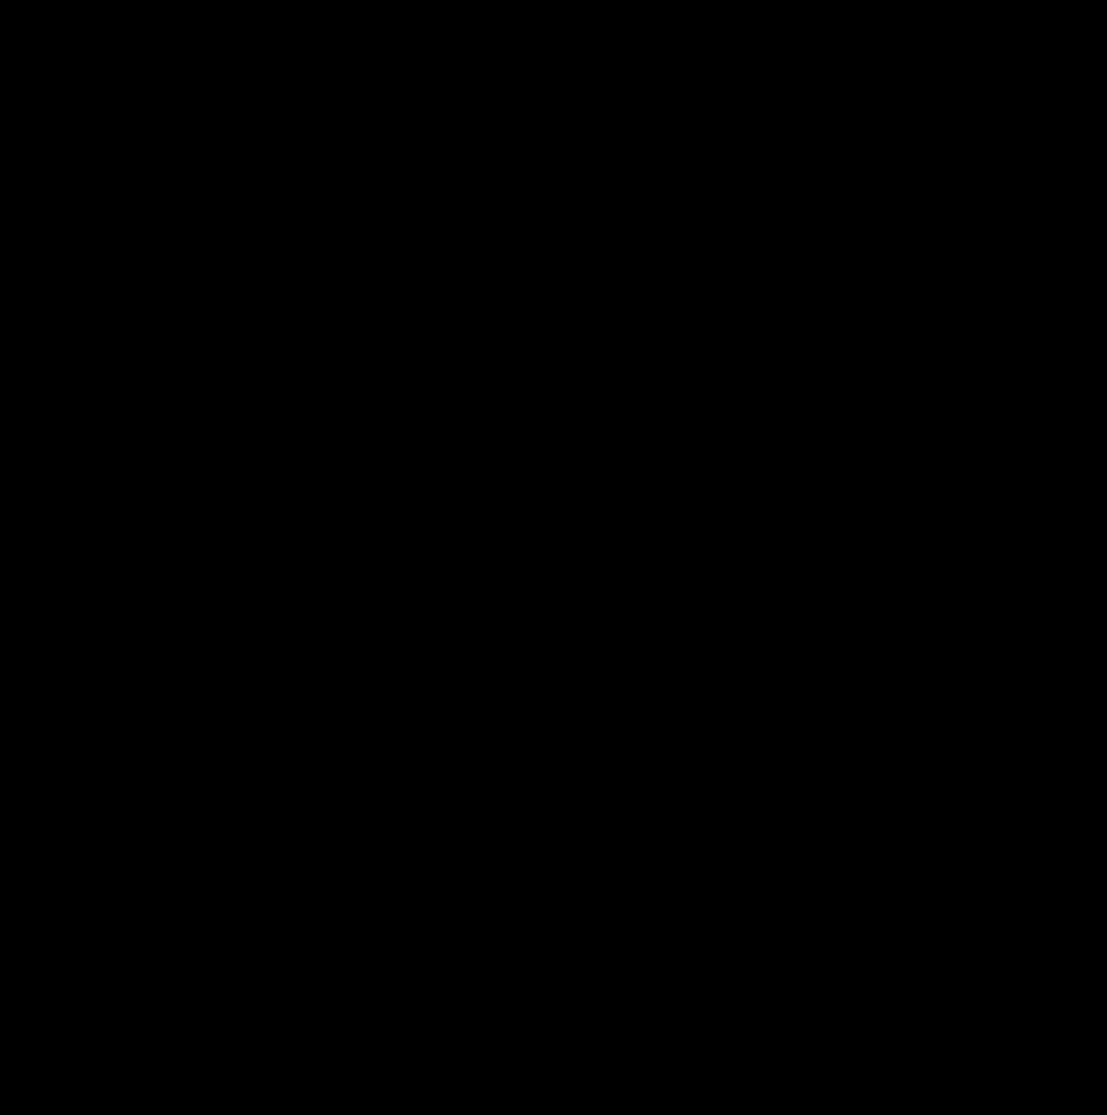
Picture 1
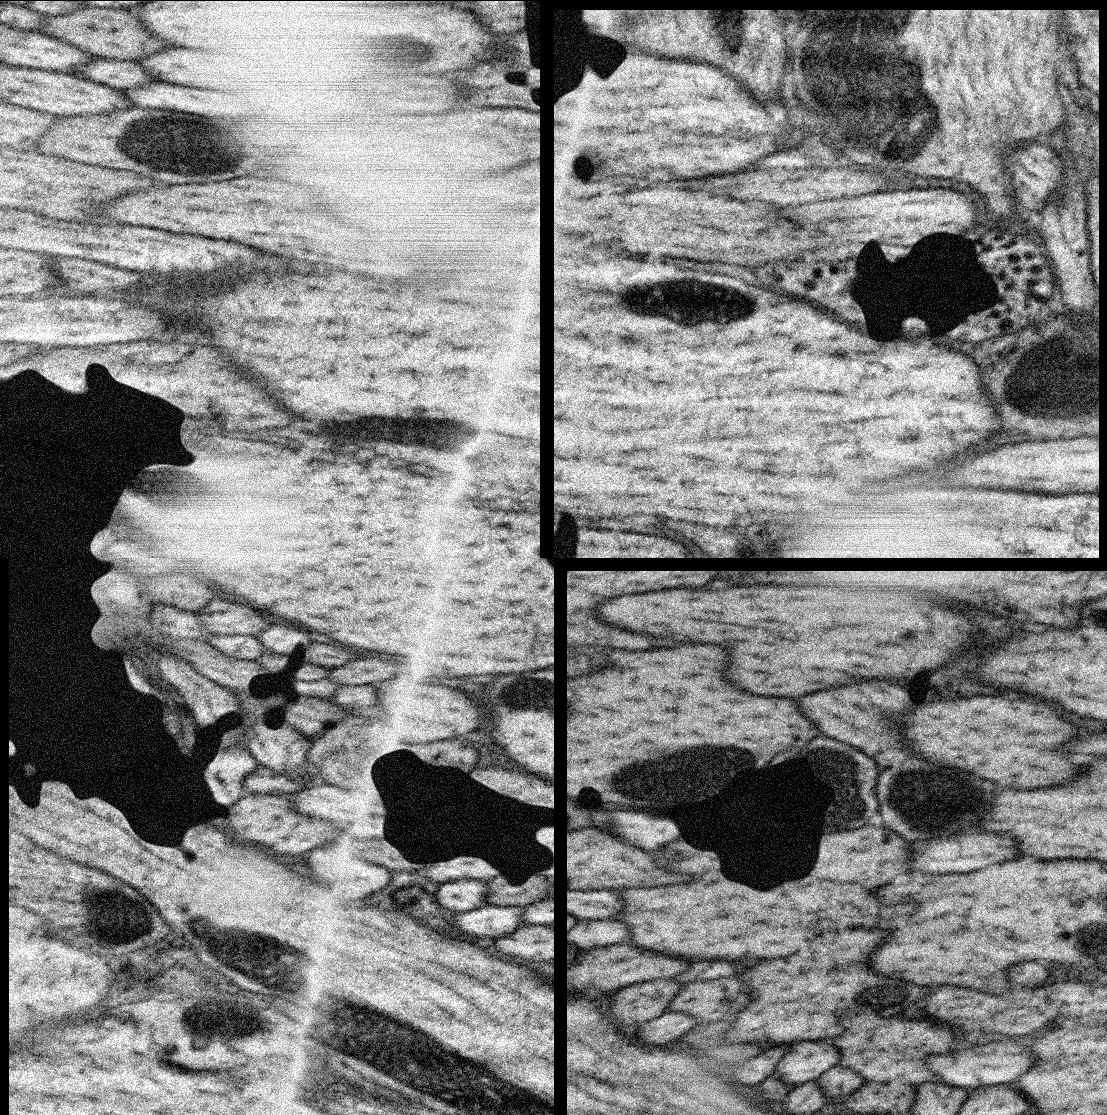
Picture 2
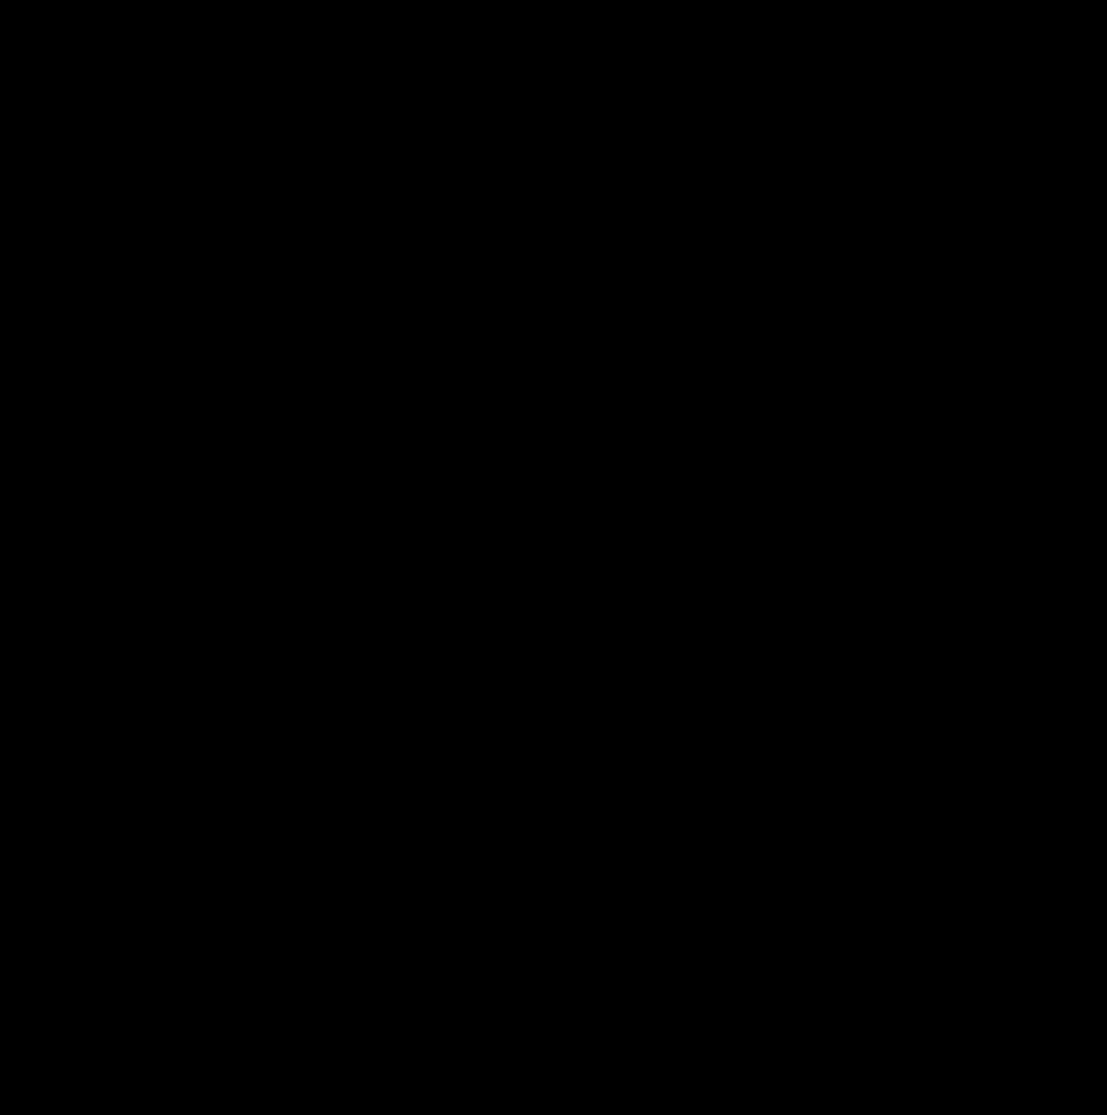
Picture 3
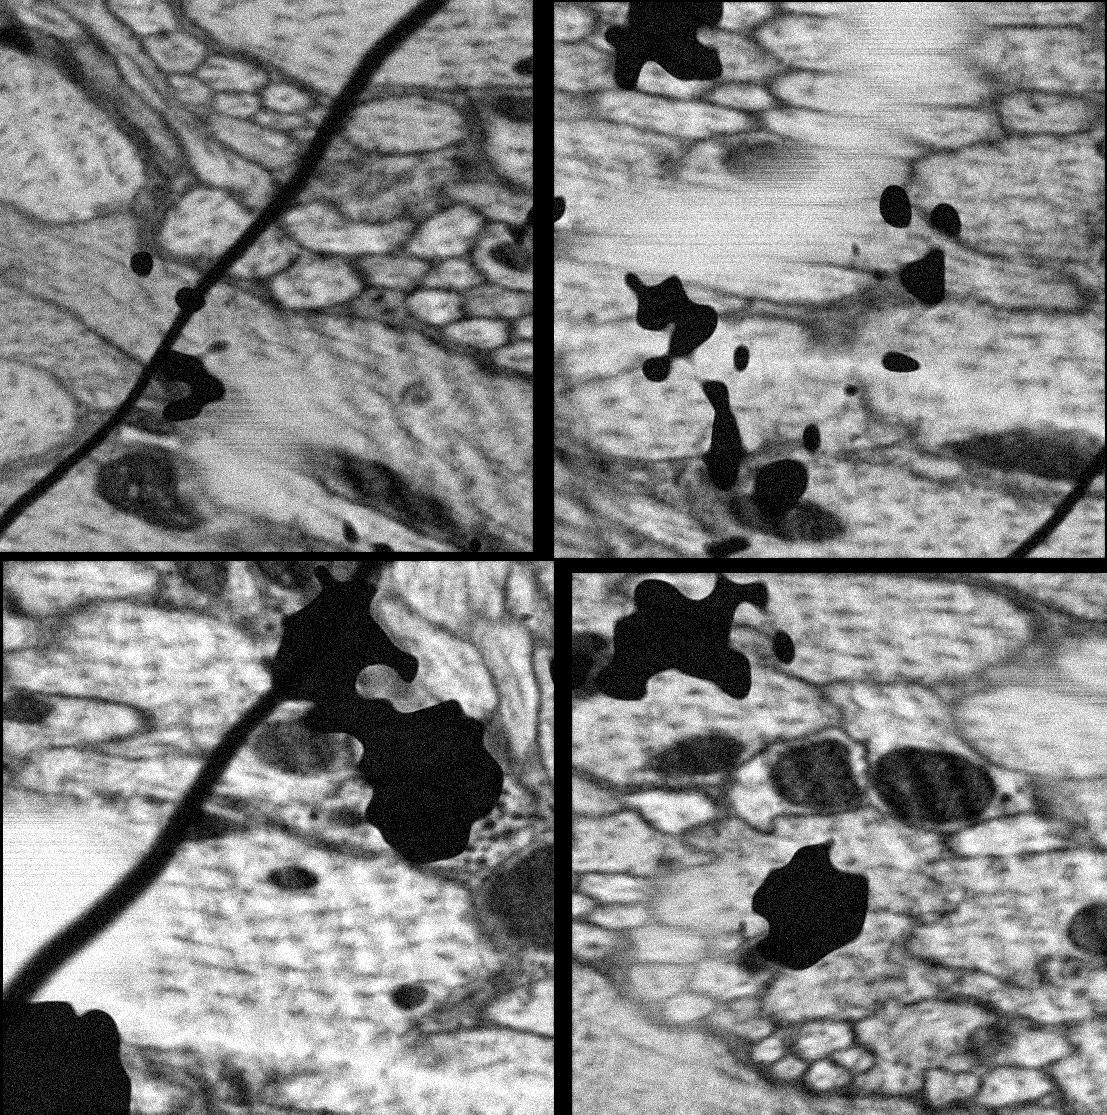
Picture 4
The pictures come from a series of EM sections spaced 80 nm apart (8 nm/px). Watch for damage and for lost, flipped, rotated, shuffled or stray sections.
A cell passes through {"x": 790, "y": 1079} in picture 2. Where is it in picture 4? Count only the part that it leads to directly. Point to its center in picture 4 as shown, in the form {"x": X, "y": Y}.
{"x": 817, "y": 1038}

